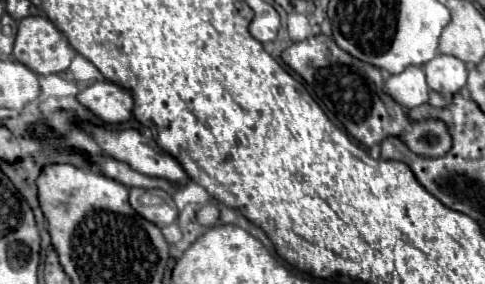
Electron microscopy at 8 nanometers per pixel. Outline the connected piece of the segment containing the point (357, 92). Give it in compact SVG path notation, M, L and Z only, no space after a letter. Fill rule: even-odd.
M319 34L303 42L295 42L283 50L281 58L309 84L309 88L315 94L315 102L325 112L333 112L333 116L343 124L343 128L363 146L381 144L385 138L397 136L401 138L401 142L409 146L409 150L423 158L439 158L449 152L451 138L445 122L441 122L439 118L429 118L419 120L419 126L413 126L413 120L409 120L405 108L383 92L383 78L379 68L369 66L357 58L353 60L351 54L341 50L333 38ZM427 134L437 136L437 142L435 144L425 142L423 138Z

